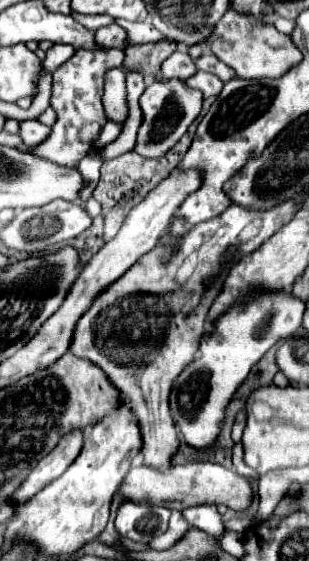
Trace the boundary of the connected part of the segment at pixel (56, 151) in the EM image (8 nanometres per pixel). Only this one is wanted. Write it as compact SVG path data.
M118 48L110 50L76 50L72 58L68 58L58 70L52 74L52 98L50 106L56 110L58 120L52 126L52 134L32 150L32 154L48 158L60 166L78 166L78 162L92 150L98 140L104 124L108 122L106 112L102 110L102 88L104 88L104 72L114 66L122 66L124 52Z

